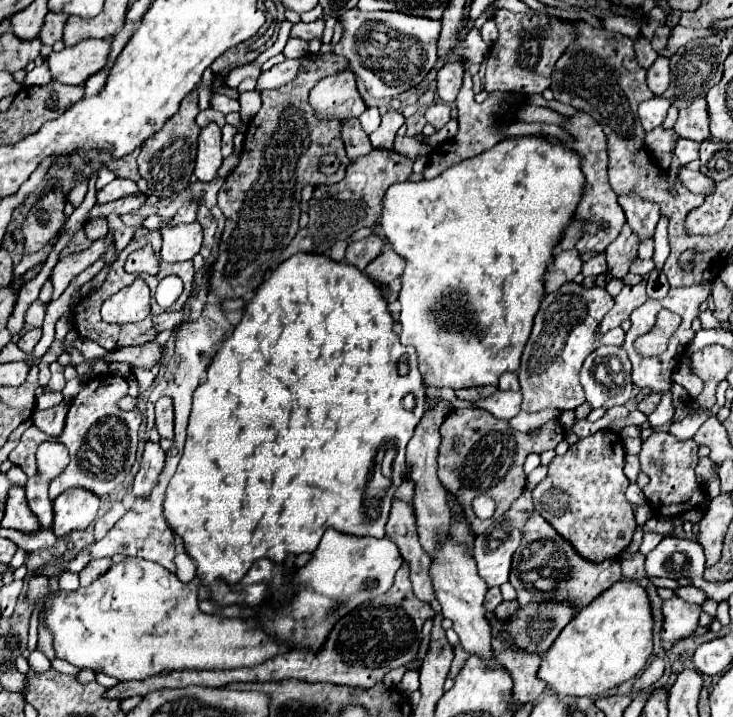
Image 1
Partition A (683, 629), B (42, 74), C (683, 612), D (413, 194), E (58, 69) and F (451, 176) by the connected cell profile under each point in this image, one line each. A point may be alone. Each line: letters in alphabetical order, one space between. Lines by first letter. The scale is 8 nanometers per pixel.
A C
B
D F
E

